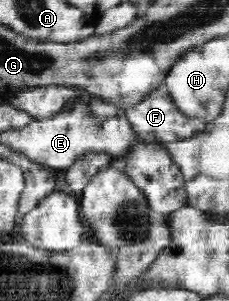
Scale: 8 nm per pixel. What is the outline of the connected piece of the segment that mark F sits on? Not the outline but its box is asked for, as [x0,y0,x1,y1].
[124,83,208,144]

